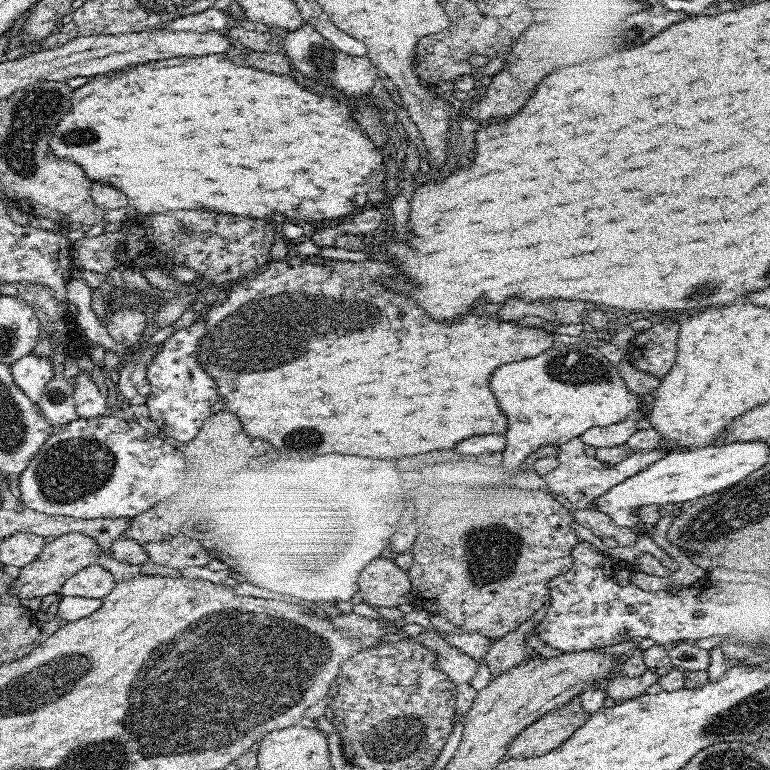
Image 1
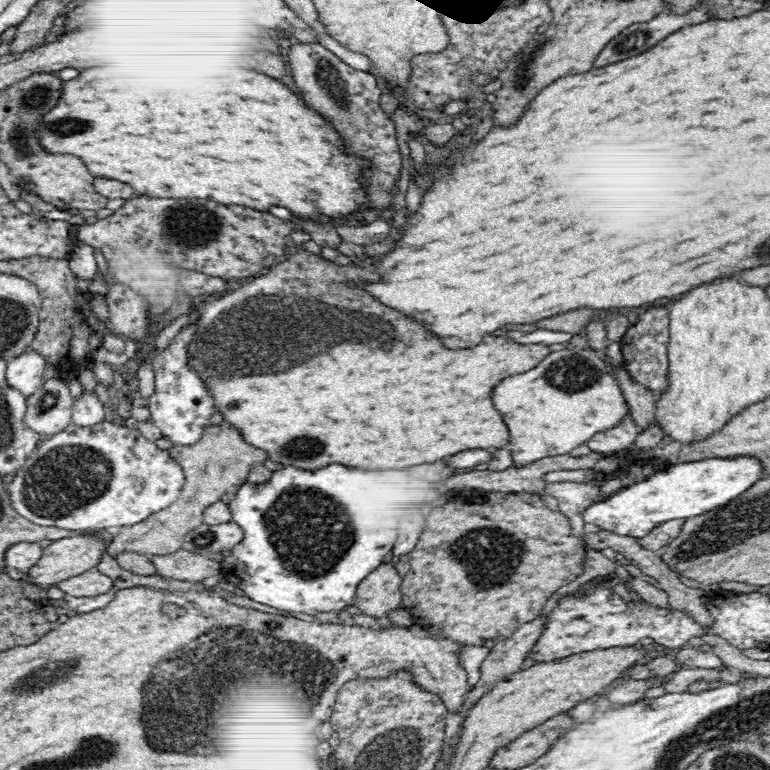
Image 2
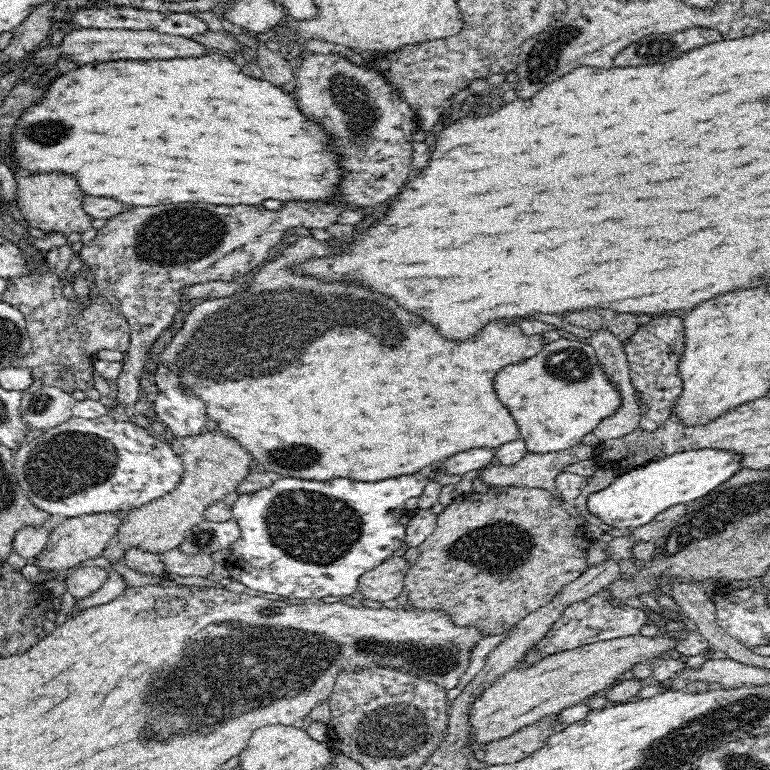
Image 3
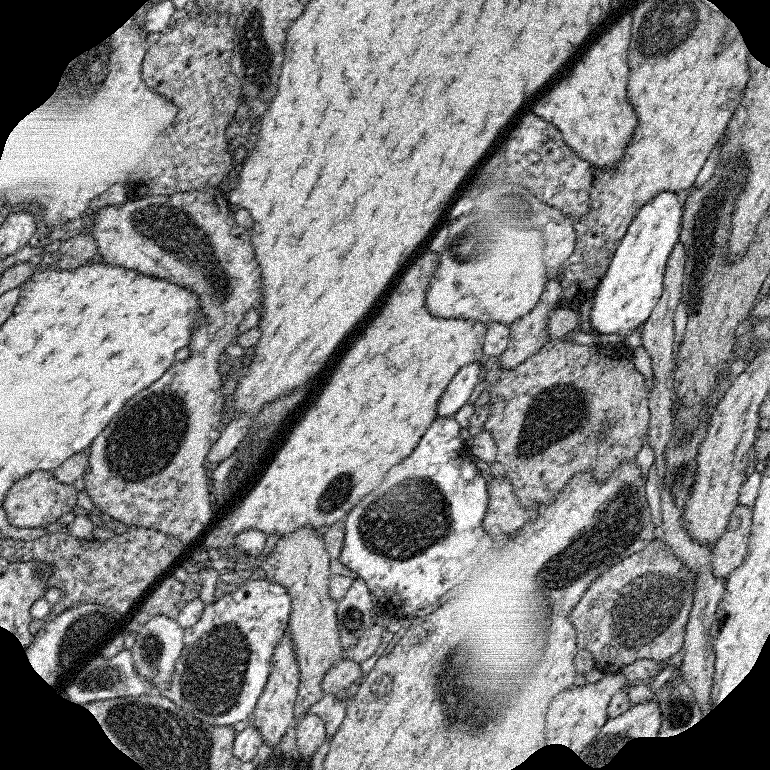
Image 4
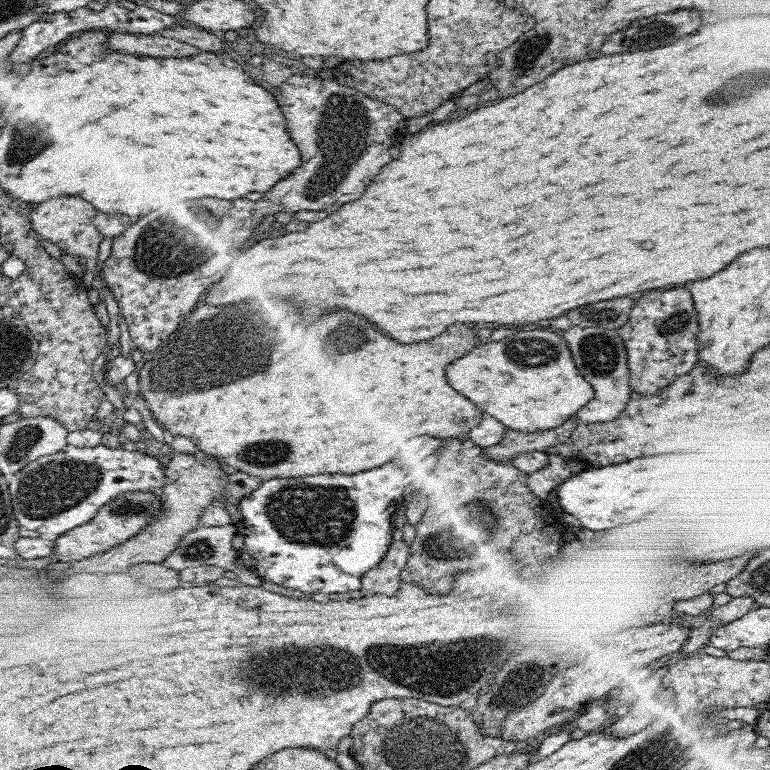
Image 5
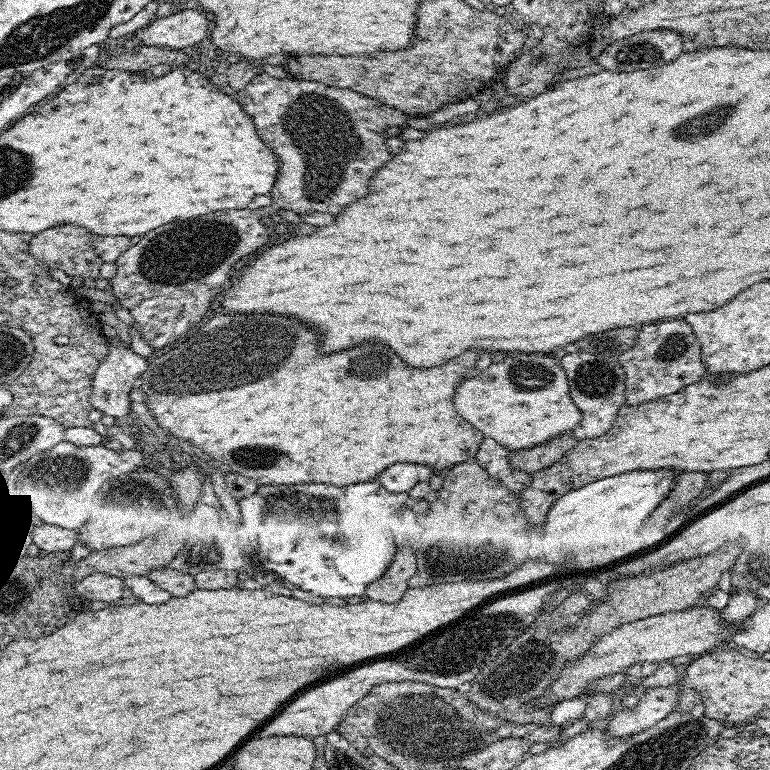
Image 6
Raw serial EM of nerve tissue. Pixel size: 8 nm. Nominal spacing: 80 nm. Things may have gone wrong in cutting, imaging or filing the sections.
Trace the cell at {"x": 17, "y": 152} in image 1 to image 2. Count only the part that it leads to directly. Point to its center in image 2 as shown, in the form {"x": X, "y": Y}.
{"x": 63, "y": 181}

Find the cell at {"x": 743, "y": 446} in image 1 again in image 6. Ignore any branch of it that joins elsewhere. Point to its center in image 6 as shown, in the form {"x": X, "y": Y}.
{"x": 607, "y": 509}

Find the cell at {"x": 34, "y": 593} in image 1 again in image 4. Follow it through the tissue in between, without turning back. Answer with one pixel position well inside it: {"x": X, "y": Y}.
{"x": 273, "y": 717}

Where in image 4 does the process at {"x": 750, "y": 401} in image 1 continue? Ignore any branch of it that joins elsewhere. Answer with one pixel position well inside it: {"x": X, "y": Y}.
{"x": 579, "y": 91}

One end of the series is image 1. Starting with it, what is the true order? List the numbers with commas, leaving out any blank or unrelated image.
1, 2, 3, 4, 5, 6

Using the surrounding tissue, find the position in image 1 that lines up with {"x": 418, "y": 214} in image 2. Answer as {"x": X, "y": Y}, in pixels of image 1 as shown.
{"x": 405, "y": 197}

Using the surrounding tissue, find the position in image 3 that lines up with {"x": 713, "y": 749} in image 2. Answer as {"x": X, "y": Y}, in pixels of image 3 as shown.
{"x": 716, "y": 746}

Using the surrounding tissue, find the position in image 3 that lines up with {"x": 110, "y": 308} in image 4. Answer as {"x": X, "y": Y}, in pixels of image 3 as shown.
{"x": 252, "y": 129}

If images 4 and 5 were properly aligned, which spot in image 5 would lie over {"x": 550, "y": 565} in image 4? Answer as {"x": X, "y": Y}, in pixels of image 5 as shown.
{"x": 385, "y": 649}

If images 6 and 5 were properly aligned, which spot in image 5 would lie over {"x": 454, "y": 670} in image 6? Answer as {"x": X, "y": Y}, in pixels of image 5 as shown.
{"x": 452, "y": 690}

